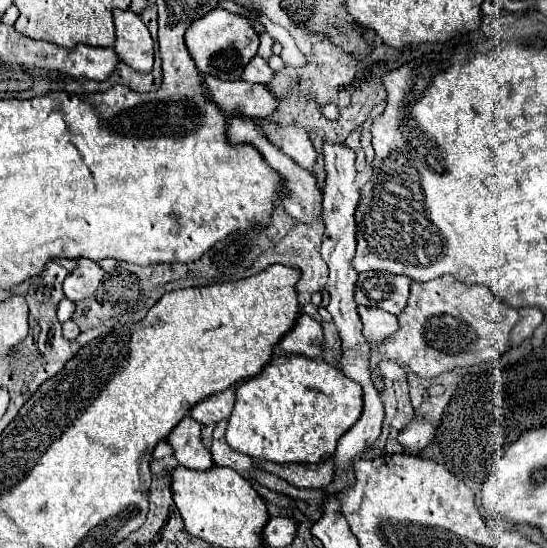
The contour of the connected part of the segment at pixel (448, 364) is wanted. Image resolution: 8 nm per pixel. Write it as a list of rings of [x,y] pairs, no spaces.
[[[441,276],[429,282],[411,282],[407,308],[397,316],[399,330],[389,340],[369,342],[379,358],[409,366],[409,372],[421,378],[439,378],[455,368],[491,362],[511,348],[509,336],[519,320],[515,308],[501,302],[487,286],[457,282],[453,276]]]

